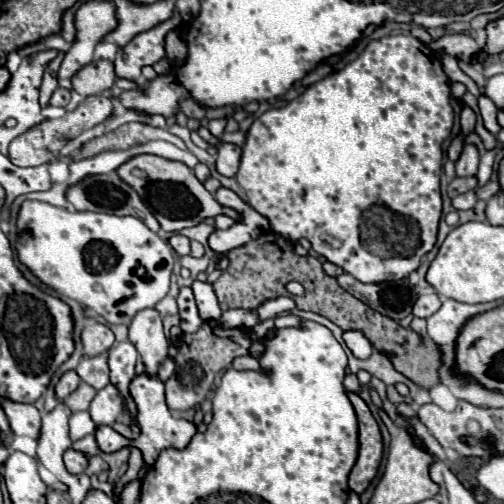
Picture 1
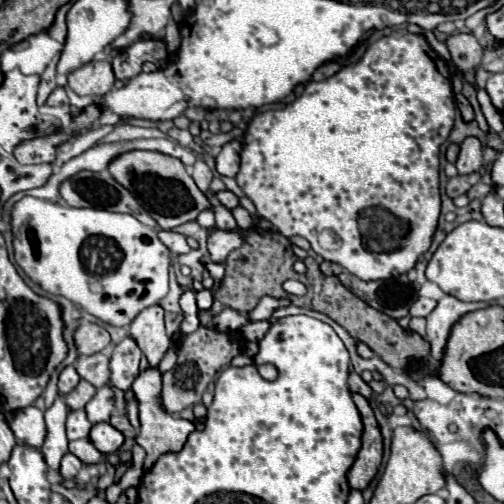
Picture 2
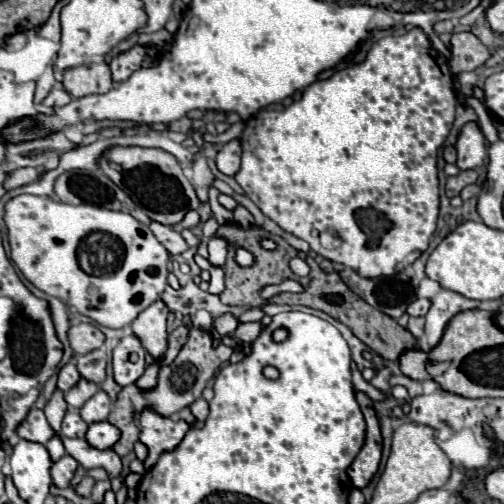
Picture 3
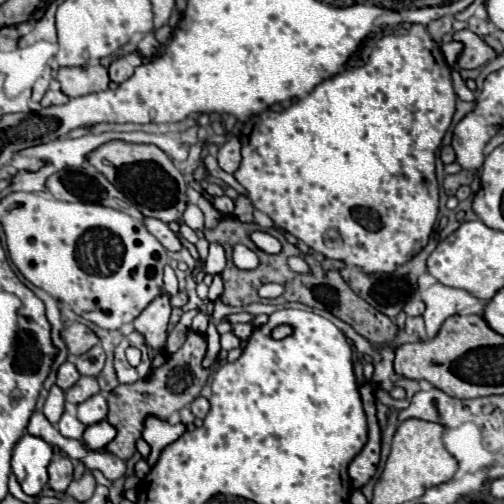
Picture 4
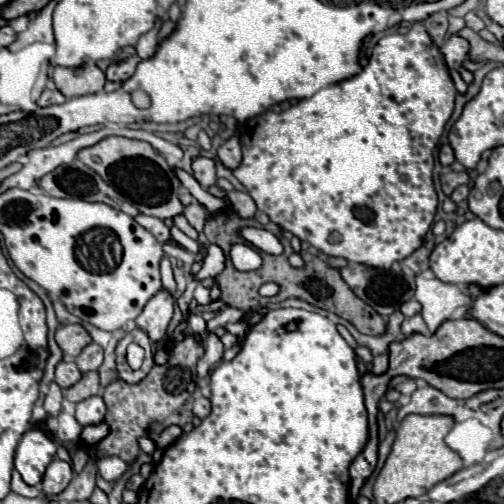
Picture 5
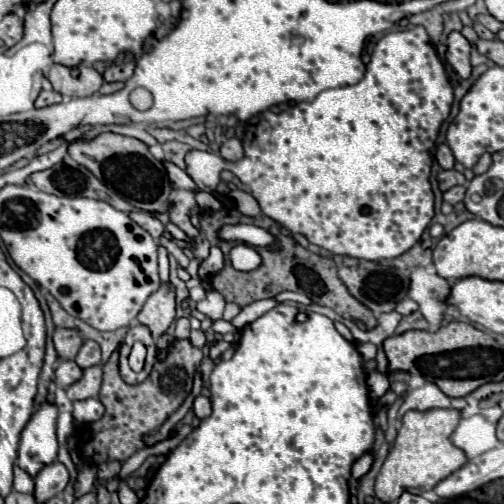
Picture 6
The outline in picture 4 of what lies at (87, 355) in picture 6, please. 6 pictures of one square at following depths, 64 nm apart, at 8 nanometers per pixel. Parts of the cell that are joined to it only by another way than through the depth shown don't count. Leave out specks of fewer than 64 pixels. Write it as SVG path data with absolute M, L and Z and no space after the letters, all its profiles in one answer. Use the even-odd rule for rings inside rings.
M96 344L96 346L92 346L88 352L80 354L80 356L74 360L74 364L76 364L76 368L78 368L78 372L80 372L82 376L98 376L98 374L102 372L104 358L106 358L106 356L104 356L102 346Z

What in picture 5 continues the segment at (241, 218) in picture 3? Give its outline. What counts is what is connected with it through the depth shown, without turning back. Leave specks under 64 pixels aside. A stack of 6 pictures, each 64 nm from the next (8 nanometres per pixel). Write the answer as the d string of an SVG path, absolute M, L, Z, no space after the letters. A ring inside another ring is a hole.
M232 190L226 194L234 211L240 214L242 218L252 218L252 216L256 214L256 204L254 204L254 200L252 200L246 192L238 192L238 197L236 197L237 192L237 190Z

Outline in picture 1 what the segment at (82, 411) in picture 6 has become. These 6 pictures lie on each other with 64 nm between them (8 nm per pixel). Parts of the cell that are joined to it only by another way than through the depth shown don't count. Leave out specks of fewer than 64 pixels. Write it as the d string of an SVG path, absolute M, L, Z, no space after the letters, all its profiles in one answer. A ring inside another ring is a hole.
M108 384L102 390L98 390L94 400L90 402L88 412L92 420L100 426L100 424L112 424L120 416L122 408L124 408L124 402L120 392L116 392L116 386Z

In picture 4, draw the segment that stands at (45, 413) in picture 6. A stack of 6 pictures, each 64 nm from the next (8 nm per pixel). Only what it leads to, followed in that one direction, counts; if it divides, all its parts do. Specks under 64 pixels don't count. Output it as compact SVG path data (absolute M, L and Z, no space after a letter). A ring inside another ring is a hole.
M24 434L14 446L12 454L12 472L18 476L18 482L26 494L40 494L48 484L48 464L54 458L54 450L40 436Z

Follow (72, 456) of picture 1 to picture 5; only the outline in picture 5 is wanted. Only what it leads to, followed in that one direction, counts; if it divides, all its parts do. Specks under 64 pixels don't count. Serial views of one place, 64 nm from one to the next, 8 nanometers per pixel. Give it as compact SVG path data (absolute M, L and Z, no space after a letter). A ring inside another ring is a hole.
M54 458L52 464L48 464L44 476L42 476L42 494L52 496L52 494L60 494L66 490L68 482L72 480L72 468L68 462Z

